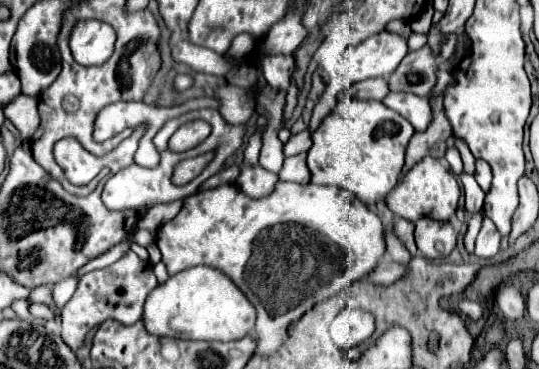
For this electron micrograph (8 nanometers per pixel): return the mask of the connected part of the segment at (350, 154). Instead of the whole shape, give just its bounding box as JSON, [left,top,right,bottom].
[307,93,413,205]

